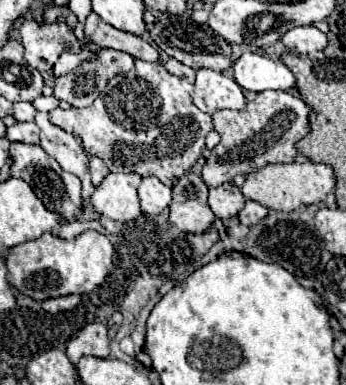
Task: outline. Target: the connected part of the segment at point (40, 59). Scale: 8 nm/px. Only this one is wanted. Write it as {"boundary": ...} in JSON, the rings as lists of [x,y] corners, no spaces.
{"boundary":[[[25,20],[19,32],[25,48],[23,58],[39,72],[51,70],[63,50],[71,48],[71,52],[79,52],[79,42],[75,34],[63,22],[37,24],[33,20]]]}

